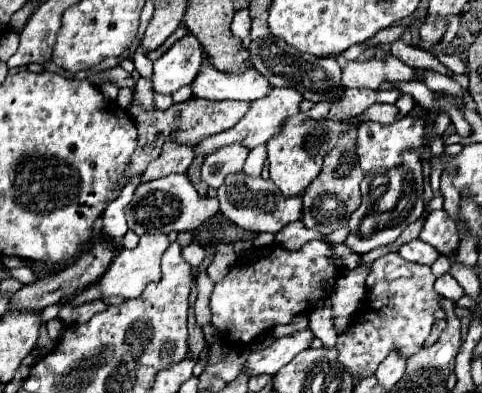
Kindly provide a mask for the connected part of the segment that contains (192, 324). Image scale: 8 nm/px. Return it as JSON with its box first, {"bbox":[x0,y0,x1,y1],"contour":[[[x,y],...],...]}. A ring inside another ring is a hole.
{"bbox":[188,306,206,358],"contour":[[[190,306],[190,310],[188,310],[188,332],[190,332],[190,336],[188,336],[190,354],[192,354],[192,358],[198,358],[206,340],[204,340],[204,334],[202,334],[202,326],[198,326],[198,322],[194,318],[194,306]]]}

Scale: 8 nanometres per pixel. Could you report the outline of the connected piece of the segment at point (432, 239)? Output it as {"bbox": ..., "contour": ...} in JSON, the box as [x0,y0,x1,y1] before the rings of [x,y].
{"bbox":[419,209,460,256],"contour":[[[444,209],[428,214],[419,239],[438,248],[438,252],[444,256],[454,256],[460,241],[457,225]]]}

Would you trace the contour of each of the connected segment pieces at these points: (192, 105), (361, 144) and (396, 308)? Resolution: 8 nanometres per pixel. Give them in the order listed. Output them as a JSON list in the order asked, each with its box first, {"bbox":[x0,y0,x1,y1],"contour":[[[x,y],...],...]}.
[{"bbox":[124,98,250,182],"contour":[[[188,98],[186,102],[172,104],[168,110],[144,110],[140,104],[132,104],[130,116],[134,118],[136,130],[138,130],[138,148],[130,158],[128,172],[124,172],[126,182],[130,182],[134,176],[142,174],[146,166],[156,160],[162,152],[162,144],[166,140],[174,140],[176,144],[186,144],[186,146],[198,146],[204,138],[220,134],[224,130],[230,130],[236,126],[236,122],[246,114],[246,108],[250,108],[250,102],[212,102],[212,100],[202,100],[202,98]]]},{"bbox":[356,116,424,172],"contour":[[[406,116],[396,120],[394,124],[378,124],[378,122],[364,122],[358,128],[358,138],[356,138],[356,154],[358,154],[358,164],[364,172],[368,172],[374,166],[394,166],[402,160],[404,148],[412,148],[416,154],[422,154],[424,148],[424,134],[422,134],[422,120],[414,116]]]},{"bbox":[336,254,440,376],"contour":[[[386,254],[372,264],[366,280],[368,312],[362,312],[352,328],[342,332],[336,342],[340,352],[338,360],[352,376],[372,376],[392,348],[400,348],[406,358],[422,348],[434,324],[434,312],[440,310],[434,280],[436,276],[432,274],[430,266],[408,262],[400,254]]]}]

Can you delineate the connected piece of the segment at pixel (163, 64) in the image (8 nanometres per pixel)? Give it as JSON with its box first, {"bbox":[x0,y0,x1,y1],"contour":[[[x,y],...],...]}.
{"bbox":[154,34,204,94],"contour":[[[192,34],[180,38],[162,58],[154,62],[154,92],[174,94],[178,88],[192,84],[204,60],[200,40]]]}

